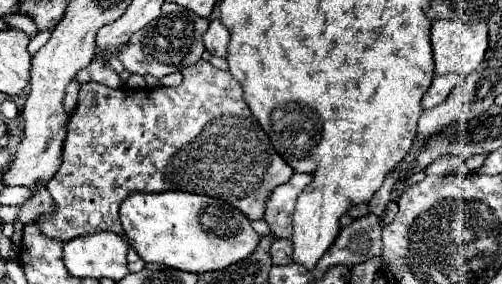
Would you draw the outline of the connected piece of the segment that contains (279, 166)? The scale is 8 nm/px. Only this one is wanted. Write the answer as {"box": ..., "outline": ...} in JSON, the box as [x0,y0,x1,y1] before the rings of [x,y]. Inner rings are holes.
{"box":[32,60,294,242],"outline":[[[198,60],[182,70],[182,84],[174,88],[158,86],[152,90],[132,90],[122,86],[112,90],[94,82],[84,84],[80,88],[78,106],[68,120],[64,160],[46,186],[54,198],[56,210],[34,218],[32,224],[36,224],[44,236],[58,242],[70,242],[72,238],[104,230],[124,234],[118,220],[122,200],[130,192],[164,190],[208,194],[230,202],[250,220],[258,220],[264,214],[272,190],[286,184],[292,174],[294,170],[276,154],[266,132],[246,108],[238,80],[228,70],[214,68],[208,60]]]}

